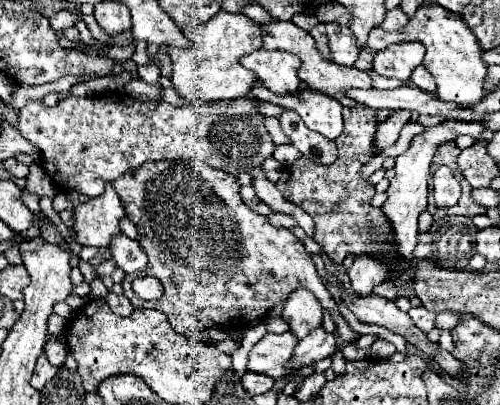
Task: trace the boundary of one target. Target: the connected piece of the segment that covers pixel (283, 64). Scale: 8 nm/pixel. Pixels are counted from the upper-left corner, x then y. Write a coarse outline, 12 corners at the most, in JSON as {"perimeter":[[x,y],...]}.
{"perimeter":[[258,49],[242,65],[278,95],[300,87],[300,59]]}

